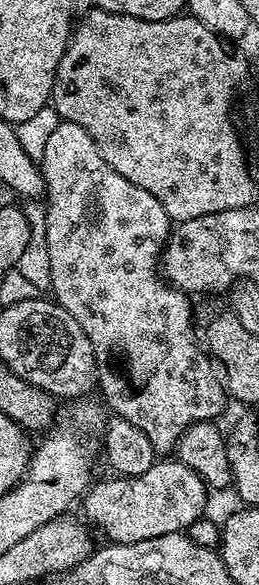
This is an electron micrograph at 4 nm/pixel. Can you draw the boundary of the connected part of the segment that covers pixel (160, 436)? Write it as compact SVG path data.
M60 121L59 126L53 128L49 140L45 140L45 152L41 159L41 169L47 212L47 247L49 248L49 262L51 264L50 291L53 293L54 301L59 303L61 308L65 308L66 312L69 312L81 324L81 328L85 330L85 334L93 346L95 361L98 365L97 386L100 391L103 389L103 395L101 396L109 407L110 413L114 417L124 418L134 427L139 428L152 441L153 448L160 455L170 455L167 453L170 450L172 453L178 447L181 436L194 422L209 422L218 419L217 416L222 412L223 405L229 402L229 395L220 375L216 371L216 375L211 371L212 363L206 357L203 359L199 355L198 348L191 343L192 299L184 291L172 286L161 273L163 247L167 245L167 237L172 232L172 220L165 212L165 208L161 208L161 204L157 199L149 196L149 192L145 192L145 188L137 188L137 184L125 180L125 176L121 176L103 159L97 144L93 144L89 132L85 132L85 128L81 128L81 124Z

